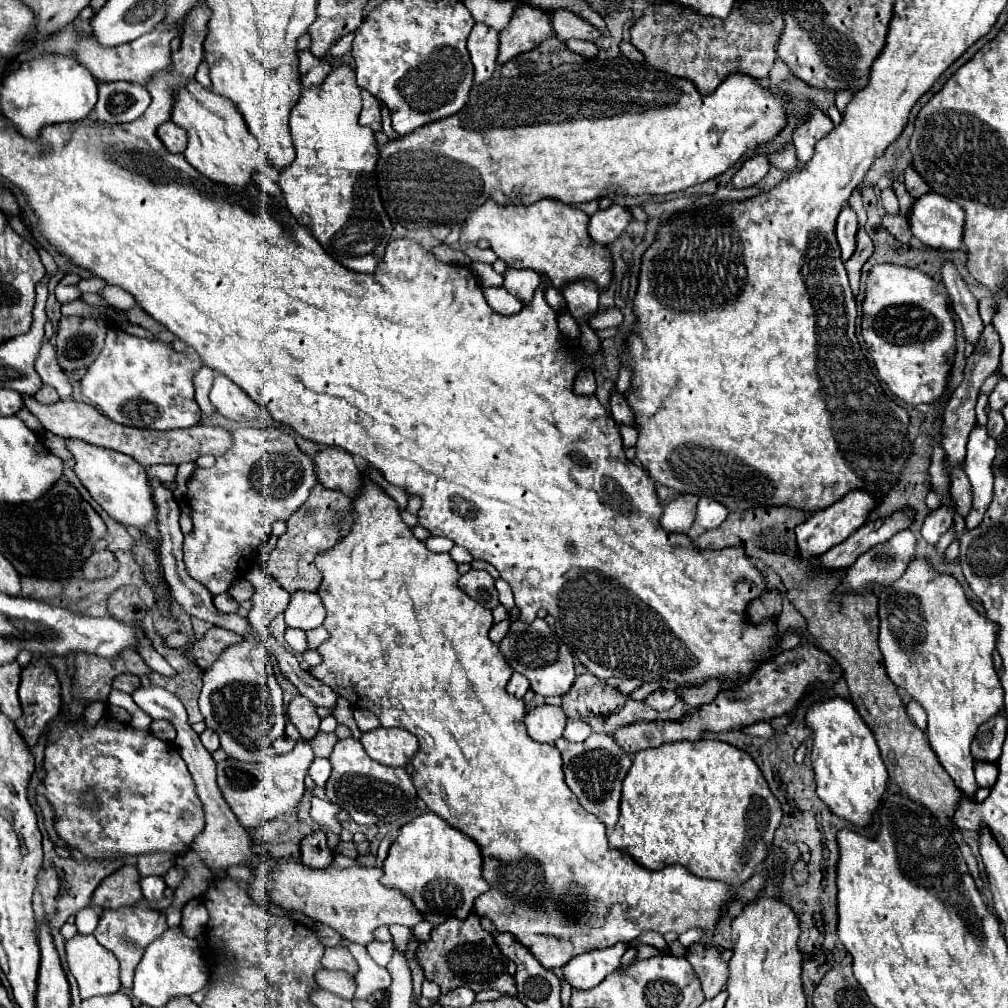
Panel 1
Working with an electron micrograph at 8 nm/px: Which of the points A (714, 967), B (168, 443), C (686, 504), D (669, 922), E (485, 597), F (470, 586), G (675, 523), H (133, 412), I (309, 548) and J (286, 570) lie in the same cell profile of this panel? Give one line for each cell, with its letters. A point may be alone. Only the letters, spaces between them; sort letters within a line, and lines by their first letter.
A
B
C G
D
E F
H
I J

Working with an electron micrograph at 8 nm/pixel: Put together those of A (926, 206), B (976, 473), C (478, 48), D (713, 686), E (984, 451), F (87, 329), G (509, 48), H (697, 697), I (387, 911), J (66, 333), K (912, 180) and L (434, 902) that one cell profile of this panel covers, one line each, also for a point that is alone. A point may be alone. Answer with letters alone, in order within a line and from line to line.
A
B E
C
D H
F J
G
I
K
L

